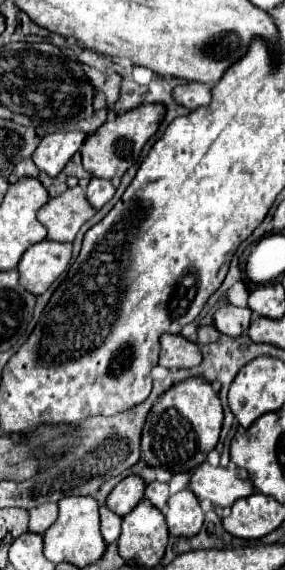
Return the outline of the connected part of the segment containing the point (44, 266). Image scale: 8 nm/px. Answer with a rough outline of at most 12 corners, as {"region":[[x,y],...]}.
{"region":[[45,239],[17,265],[19,281],[41,295],[67,269],[71,243]]}

